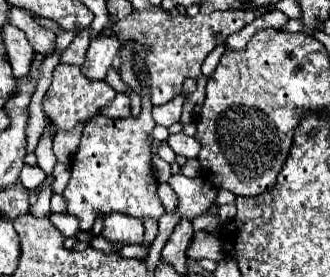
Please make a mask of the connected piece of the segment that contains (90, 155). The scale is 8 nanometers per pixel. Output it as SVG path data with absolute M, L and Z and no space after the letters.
M149 50L139 52L141 60L137 64L137 70L141 74L141 114L115 120L107 116L93 116L87 122L79 150L73 156L71 180L63 192L63 198L67 202L67 214L79 218L79 228L83 232L91 230L93 222L99 216L107 216L111 212L121 212L137 220L159 218L165 214L165 208L157 198L157 178L151 168L149 136L153 132L155 122L152 117L151 95L145 84L147 74L143 68L143 60L148 53Z

